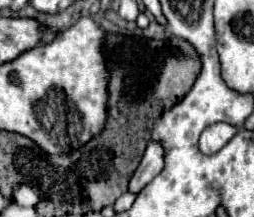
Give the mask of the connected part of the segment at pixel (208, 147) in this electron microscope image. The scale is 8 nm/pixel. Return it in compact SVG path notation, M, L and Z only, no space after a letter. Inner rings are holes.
M219 122L205 128L199 140L199 148L203 154L215 154L219 152L236 134L237 128L224 122Z

